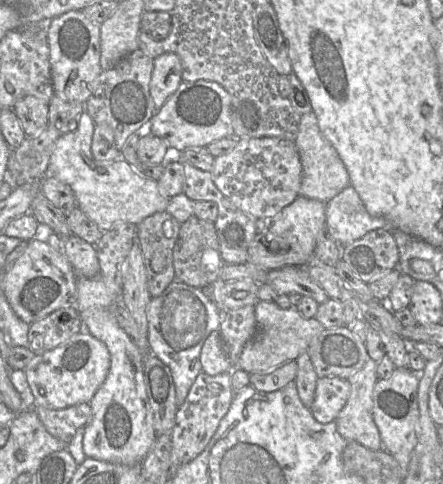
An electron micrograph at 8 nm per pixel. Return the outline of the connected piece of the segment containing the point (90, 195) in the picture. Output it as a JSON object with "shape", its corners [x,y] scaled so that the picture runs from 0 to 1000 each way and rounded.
{"shape":[[[185,231],[169,271],[135,279],[111,335],[111,355],[165,393],[176,428],[233,479],[278,461],[314,463],[330,448],[375,436],[381,409],[368,407],[354,374],[305,353],[273,322],[260,331],[219,331],[205,312],[212,250]]]}

